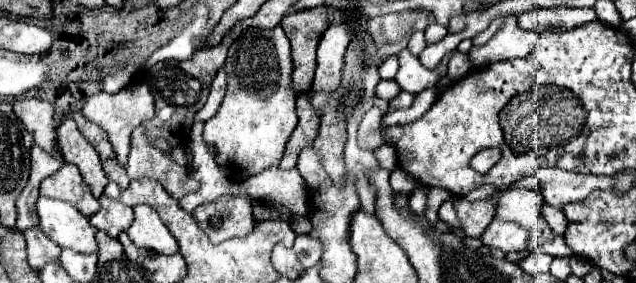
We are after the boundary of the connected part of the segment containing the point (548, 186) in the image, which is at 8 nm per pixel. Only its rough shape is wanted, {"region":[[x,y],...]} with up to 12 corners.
{"region":[[538,168],[504,190],[538,190],[546,204],[564,210],[596,190],[610,176]]}

